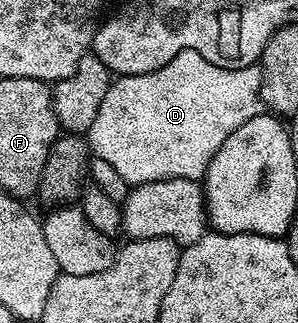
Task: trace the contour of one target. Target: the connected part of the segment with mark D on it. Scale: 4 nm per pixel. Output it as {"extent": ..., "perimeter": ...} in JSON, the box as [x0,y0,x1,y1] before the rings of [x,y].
{"extent":[88,52,264,186],"perimeter":[[[198,52],[176,54],[176,58],[172,58],[172,62],[168,62],[155,72],[136,74],[135,76],[118,76],[111,79],[108,94],[104,94],[104,102],[100,102],[100,110],[96,110],[96,122],[92,122],[88,133],[90,151],[97,159],[109,162],[123,176],[124,182],[128,182],[132,186],[156,182],[157,180],[167,180],[168,178],[188,178],[189,180],[201,181],[205,177],[216,150],[220,150],[220,146],[224,146],[224,138],[228,138],[228,134],[232,134],[232,130],[240,130],[240,126],[244,126],[244,122],[263,115],[264,105],[262,95],[260,95],[261,85],[262,69],[258,64],[249,64],[247,68],[221,68],[212,62],[208,62]]]}

